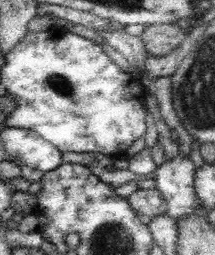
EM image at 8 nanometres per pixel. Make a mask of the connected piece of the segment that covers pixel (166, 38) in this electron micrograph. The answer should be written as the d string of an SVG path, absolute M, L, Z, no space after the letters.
M165 23L145 26L140 36L147 54L163 57L177 49L189 34L177 24Z

